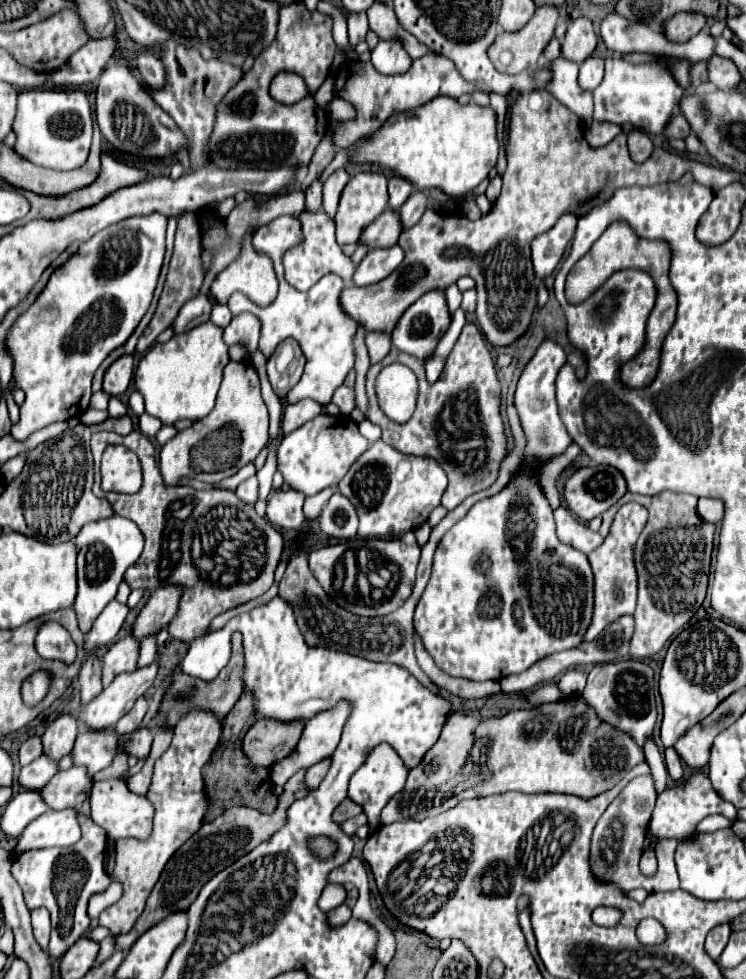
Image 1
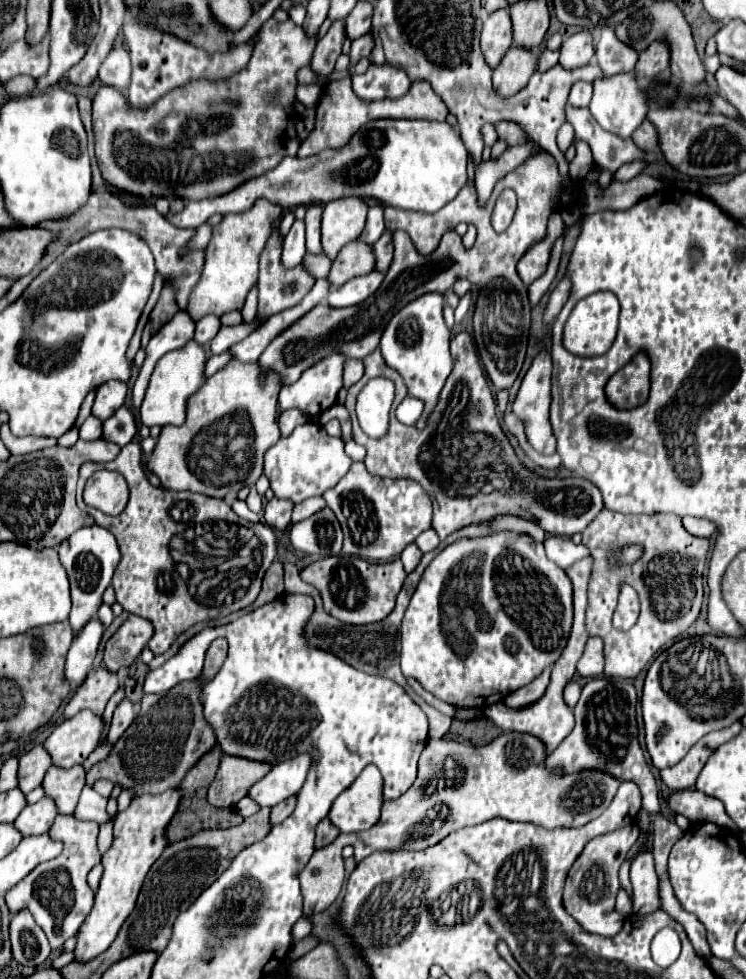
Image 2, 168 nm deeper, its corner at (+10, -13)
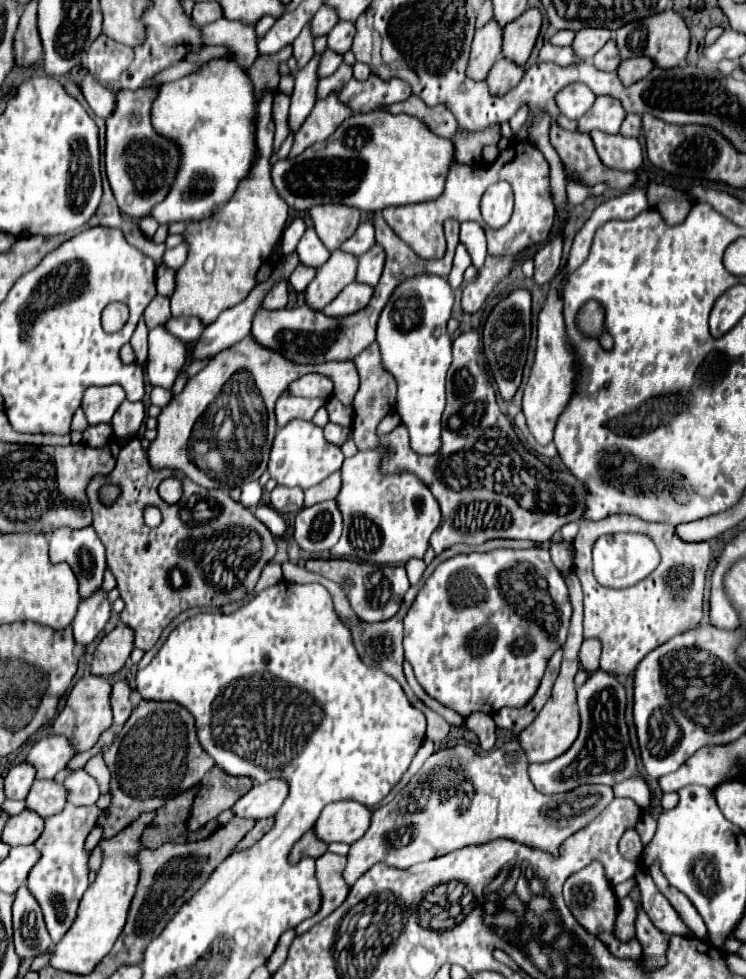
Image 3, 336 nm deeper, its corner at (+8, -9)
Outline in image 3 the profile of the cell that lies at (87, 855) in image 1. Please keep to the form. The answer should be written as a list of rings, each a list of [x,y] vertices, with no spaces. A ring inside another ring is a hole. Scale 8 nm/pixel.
[[[67,804],[61,814],[45,818],[45,830],[39,836],[39,840],[35,842],[35,846],[39,848],[39,852],[43,852],[43,856],[33,866],[33,870],[27,878],[27,888],[39,902],[47,930],[55,944],[61,942],[65,932],[75,922],[79,902],[89,886],[87,874],[89,874],[91,852],[85,850],[85,838],[95,828],[99,814],[101,814],[101,810],[97,806],[79,808],[79,806]]]

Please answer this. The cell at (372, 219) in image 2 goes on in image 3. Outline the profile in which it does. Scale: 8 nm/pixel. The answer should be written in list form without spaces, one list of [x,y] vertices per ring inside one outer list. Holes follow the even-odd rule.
[[[365,220],[365,222],[359,224],[357,232],[341,246],[341,250],[351,252],[351,254],[355,254],[355,256],[361,256],[361,254],[365,254],[373,244],[375,244],[375,228],[373,228],[373,222],[371,222],[371,220]]]

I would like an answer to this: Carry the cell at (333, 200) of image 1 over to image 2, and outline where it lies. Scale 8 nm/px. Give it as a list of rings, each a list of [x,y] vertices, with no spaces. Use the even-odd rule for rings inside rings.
[[[309,206],[305,216],[305,238],[307,238],[307,252],[321,254],[321,206]]]

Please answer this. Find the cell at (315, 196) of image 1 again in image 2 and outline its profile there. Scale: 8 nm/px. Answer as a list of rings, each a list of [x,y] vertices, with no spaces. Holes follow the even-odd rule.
[[[297,220],[291,226],[291,232],[287,234],[287,238],[283,240],[283,266],[287,266],[287,268],[297,266],[305,254],[307,254],[307,250],[305,250],[305,222]]]

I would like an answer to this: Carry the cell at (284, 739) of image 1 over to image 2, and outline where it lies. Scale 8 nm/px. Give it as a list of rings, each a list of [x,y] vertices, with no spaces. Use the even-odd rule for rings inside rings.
[[[223,756],[217,776],[209,786],[207,802],[217,808],[235,806],[241,798],[247,796],[251,786],[259,782],[271,770],[265,762],[251,762],[245,758]]]

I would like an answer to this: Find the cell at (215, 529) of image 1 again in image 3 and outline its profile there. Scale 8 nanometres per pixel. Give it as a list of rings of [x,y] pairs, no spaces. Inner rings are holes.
[[[133,438],[131,442],[127,442],[121,448],[117,464],[109,476],[97,474],[87,484],[87,498],[89,498],[91,510],[93,510],[93,528],[103,538],[103,544],[107,548],[107,566],[119,584],[119,588],[117,588],[119,596],[125,600],[121,620],[125,624],[129,624],[131,628],[135,628],[135,646],[141,650],[151,650],[155,646],[155,642],[159,640],[161,632],[181,612],[185,612],[193,606],[217,606],[219,608],[227,602],[231,604],[231,602],[243,600],[249,594],[249,590],[243,584],[249,570],[259,562],[259,576],[261,576],[263,566],[275,556],[273,534],[257,518],[253,518],[249,508],[231,500],[229,492],[201,488],[201,486],[189,482],[189,478],[185,478],[183,474],[177,474],[173,470],[163,470],[163,472],[151,470],[149,462],[147,462],[147,454],[143,452],[139,438]],[[165,478],[177,478],[183,484],[183,496],[175,504],[167,504],[165,500],[159,498],[157,488]],[[105,482],[113,482],[113,484],[121,486],[119,504],[103,506],[99,502],[97,490]],[[147,506],[161,508],[163,522],[157,528],[149,528],[143,520],[143,510]]]

